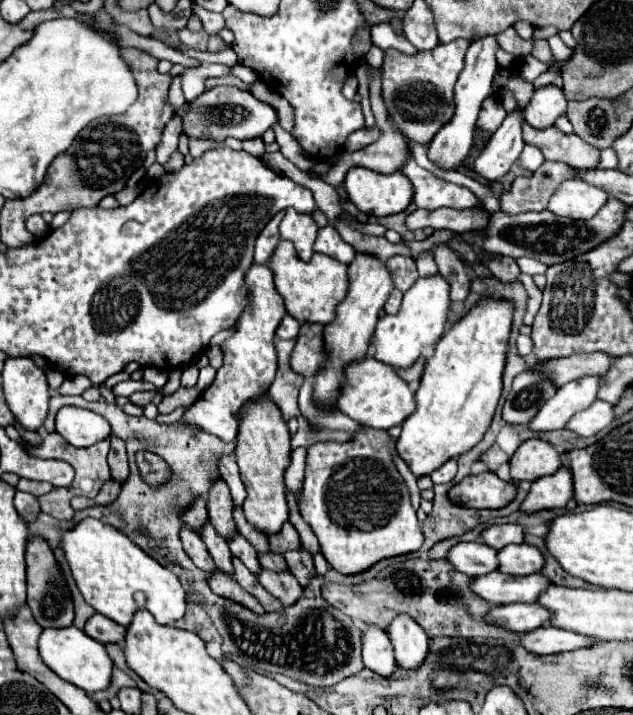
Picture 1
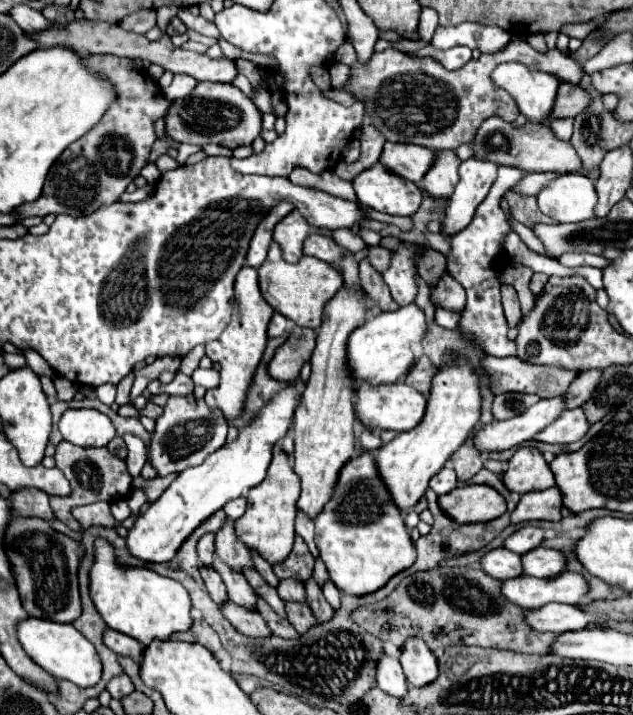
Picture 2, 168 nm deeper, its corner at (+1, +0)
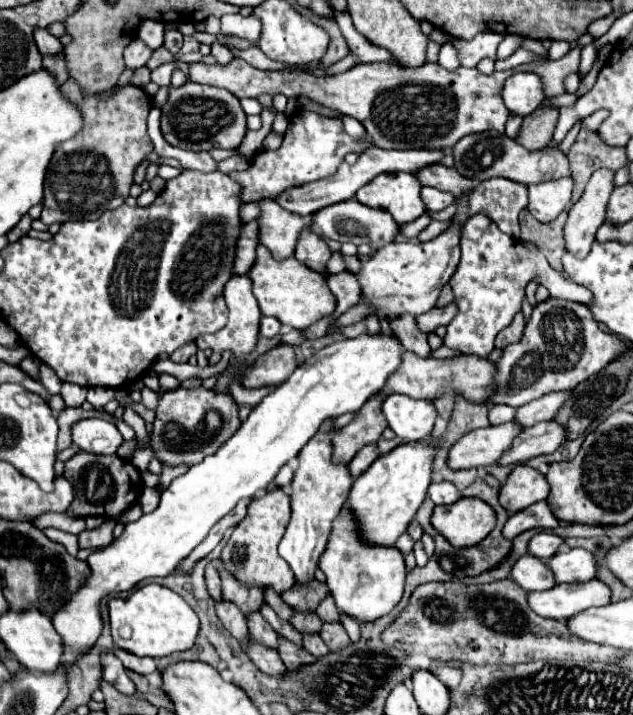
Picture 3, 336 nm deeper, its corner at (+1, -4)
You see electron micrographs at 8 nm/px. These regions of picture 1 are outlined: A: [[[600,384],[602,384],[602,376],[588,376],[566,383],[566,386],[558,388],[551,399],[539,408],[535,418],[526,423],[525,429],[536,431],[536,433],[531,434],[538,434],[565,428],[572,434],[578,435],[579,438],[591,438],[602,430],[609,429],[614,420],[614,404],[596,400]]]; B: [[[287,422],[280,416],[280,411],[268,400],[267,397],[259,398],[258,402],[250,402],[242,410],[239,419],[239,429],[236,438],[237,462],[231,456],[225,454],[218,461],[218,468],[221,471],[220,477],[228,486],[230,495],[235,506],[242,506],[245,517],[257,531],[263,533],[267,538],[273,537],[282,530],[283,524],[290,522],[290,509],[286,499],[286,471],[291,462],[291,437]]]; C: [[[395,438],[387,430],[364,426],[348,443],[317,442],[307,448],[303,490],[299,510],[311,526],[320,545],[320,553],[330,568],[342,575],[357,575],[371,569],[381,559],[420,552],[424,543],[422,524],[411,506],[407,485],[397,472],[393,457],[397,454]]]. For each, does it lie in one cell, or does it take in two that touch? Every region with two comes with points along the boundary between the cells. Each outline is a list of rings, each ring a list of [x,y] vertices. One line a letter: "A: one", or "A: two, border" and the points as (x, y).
A: two, border (596, 401), (576, 411), (564, 427)
B: two, border (237, 462), (239, 476), (246, 493), (242, 505)
C: one

